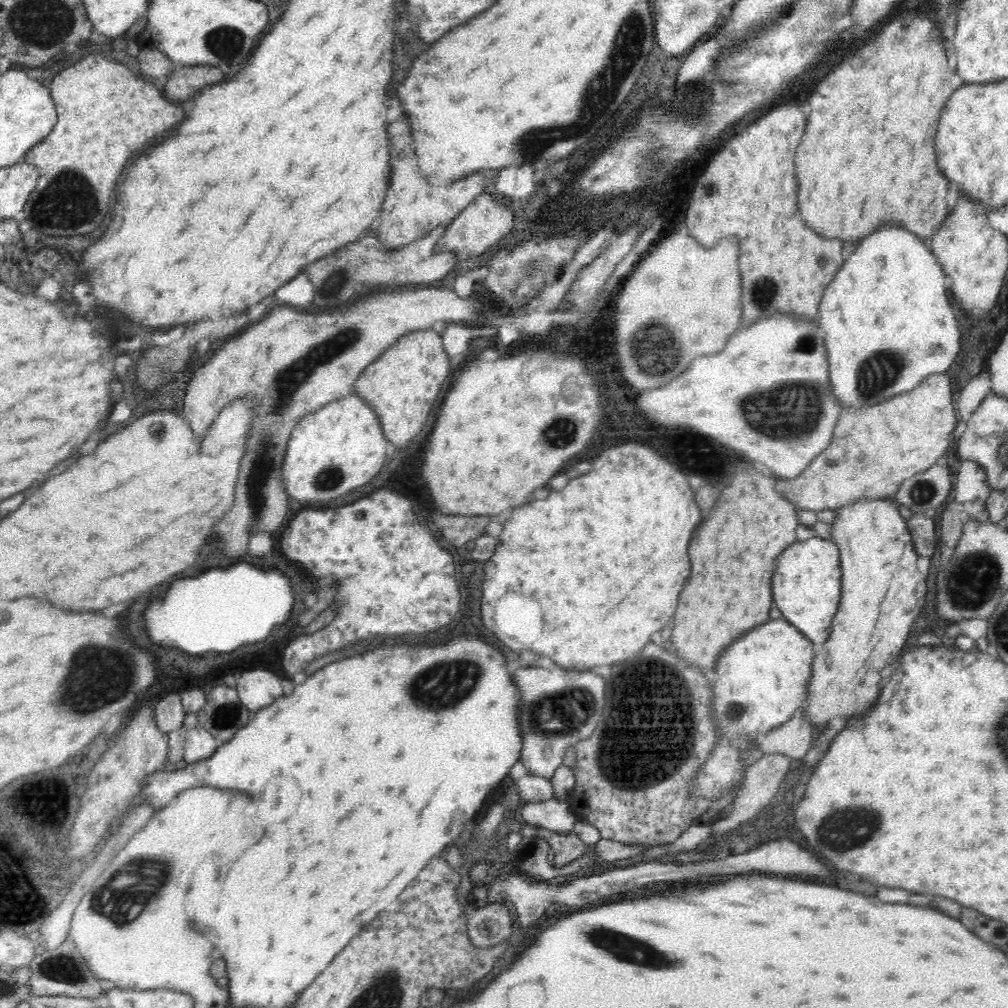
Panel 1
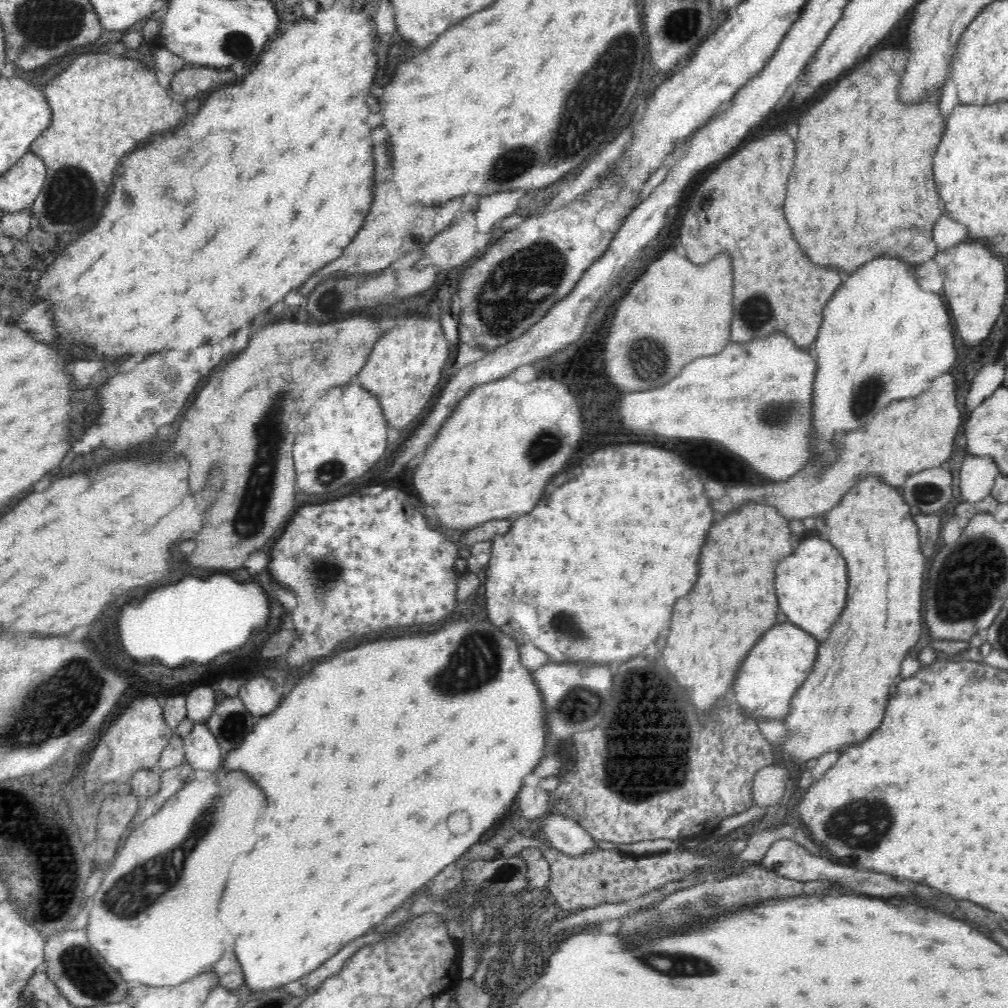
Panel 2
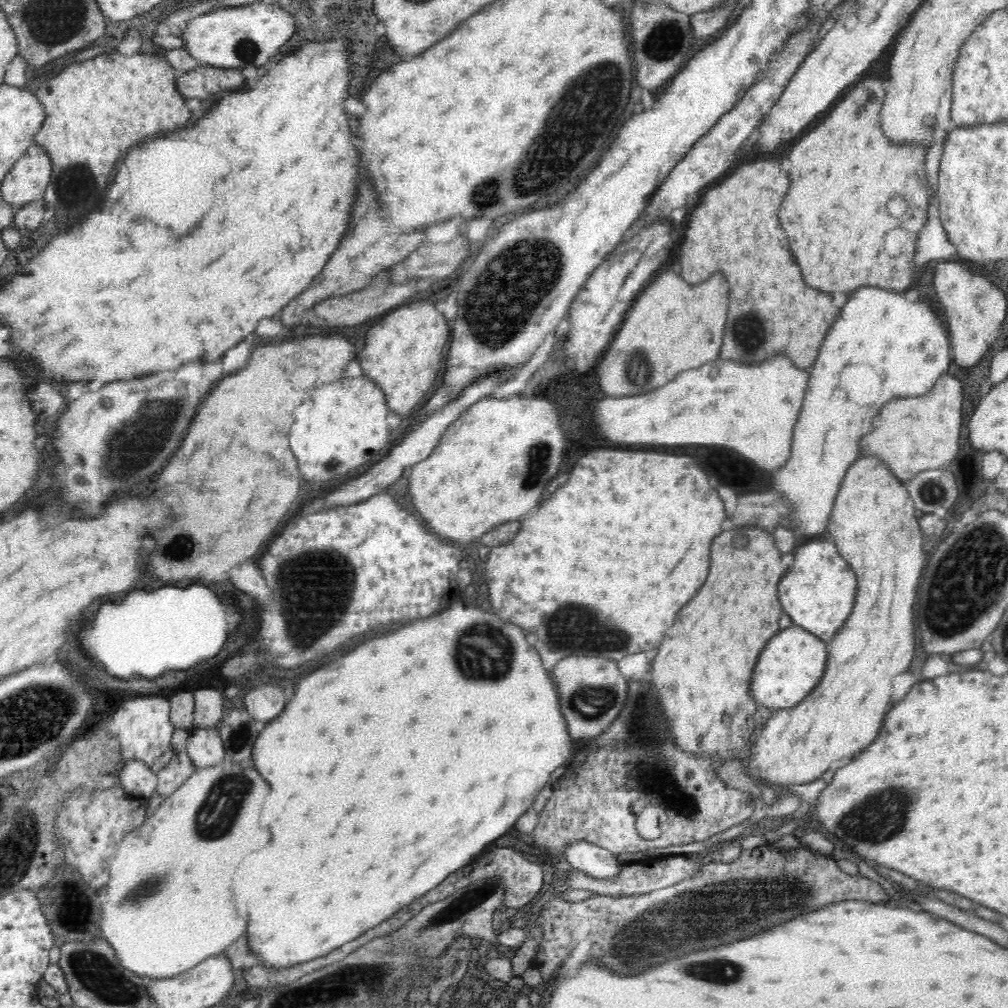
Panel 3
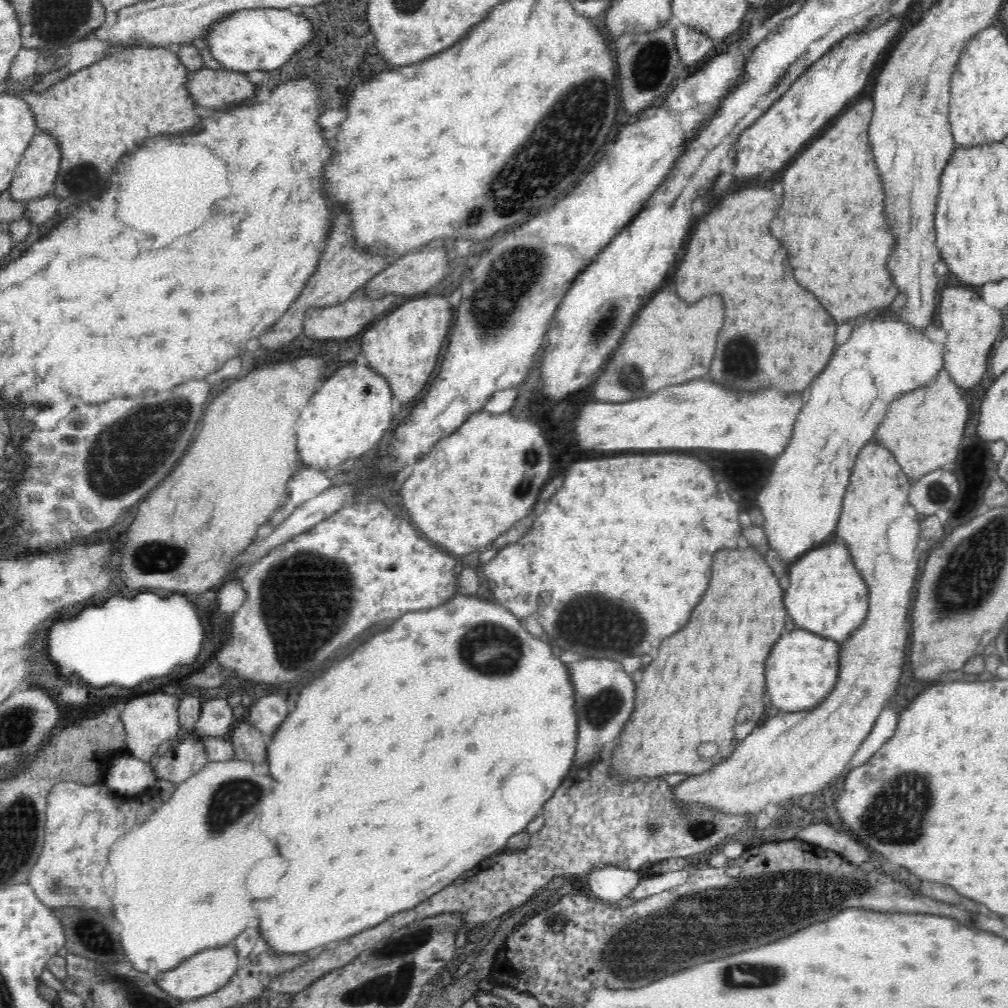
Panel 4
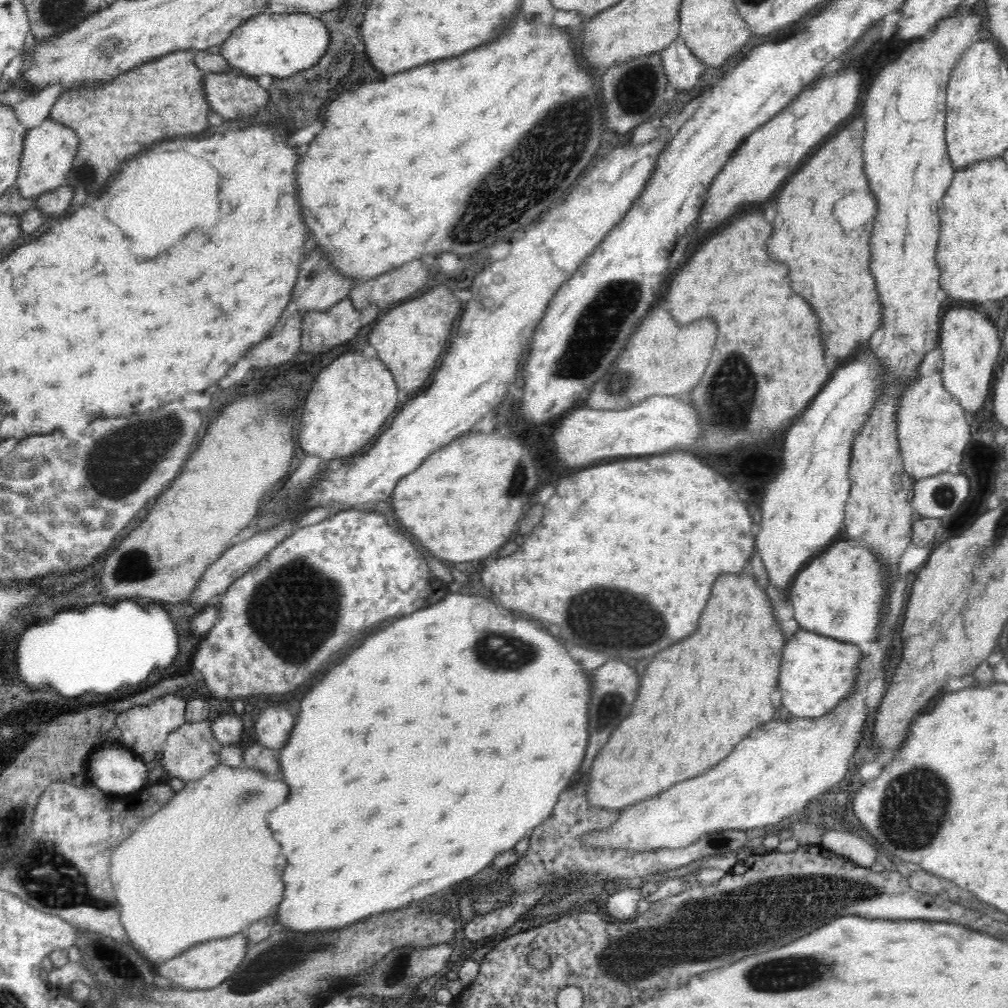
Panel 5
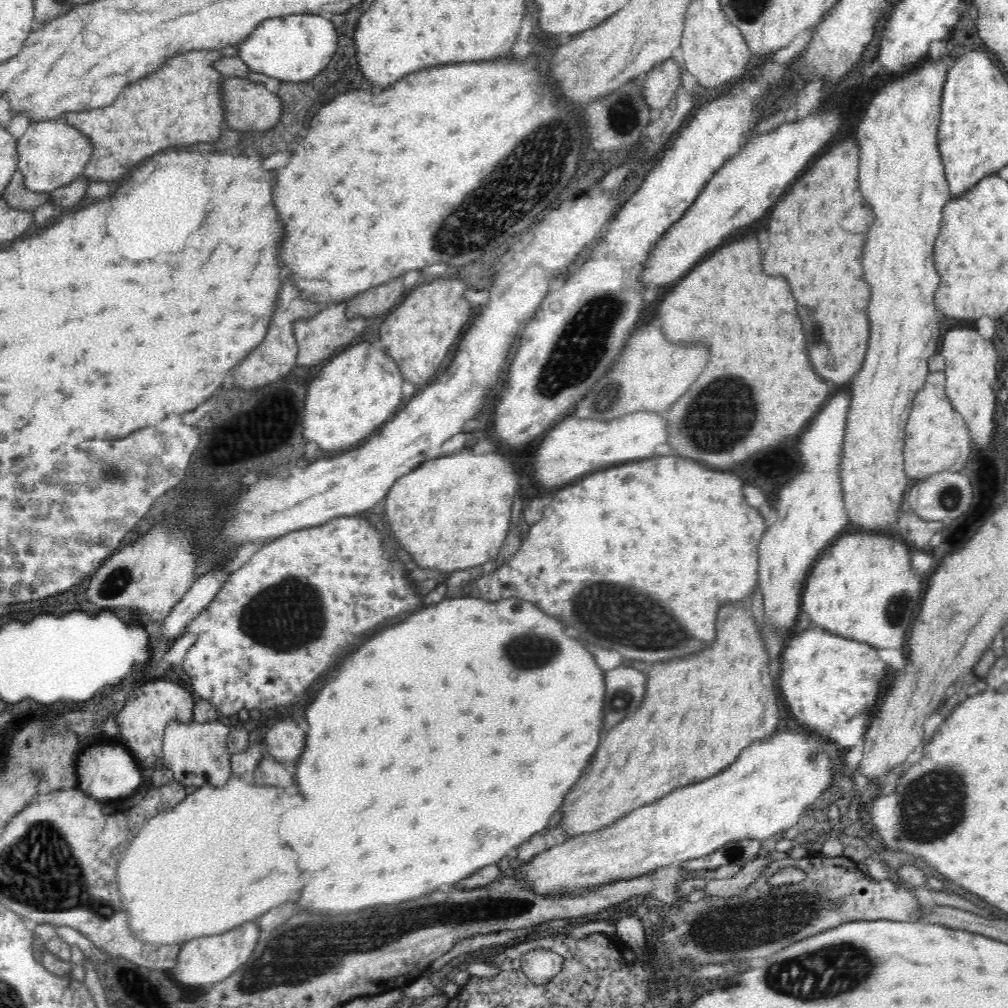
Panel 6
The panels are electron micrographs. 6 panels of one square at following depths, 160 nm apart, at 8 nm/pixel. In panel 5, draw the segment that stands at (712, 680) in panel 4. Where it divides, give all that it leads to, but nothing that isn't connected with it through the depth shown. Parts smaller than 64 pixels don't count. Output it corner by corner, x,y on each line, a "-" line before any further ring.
722,574
722,578
714,582
710,602
702,612
702,626
698,626
690,638
678,642
678,646
670,646
670,650
656,654
646,672
640,675
640,688
630,716
614,730
608,744
592,762
594,766
586,777
587,804
606,809
606,812
622,812
626,806
658,796
678,782
705,774
728,757
750,730
772,721
776,708
770,701
770,694
777,688
786,641
780,631
772,602
766,591
758,588
754,577

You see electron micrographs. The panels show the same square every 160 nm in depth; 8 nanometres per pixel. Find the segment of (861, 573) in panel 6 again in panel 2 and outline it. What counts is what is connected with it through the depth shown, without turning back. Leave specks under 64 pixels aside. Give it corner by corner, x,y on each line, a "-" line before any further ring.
819,536
798,541
794,554
778,564
776,594
788,622
798,625
820,642
827,639
842,609
846,606
849,571
842,553

